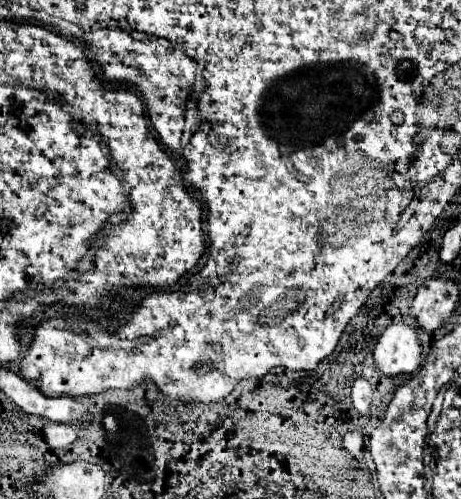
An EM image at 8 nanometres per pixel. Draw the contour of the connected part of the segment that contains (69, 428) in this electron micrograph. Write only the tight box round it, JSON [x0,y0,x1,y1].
[45,424,83,448]

